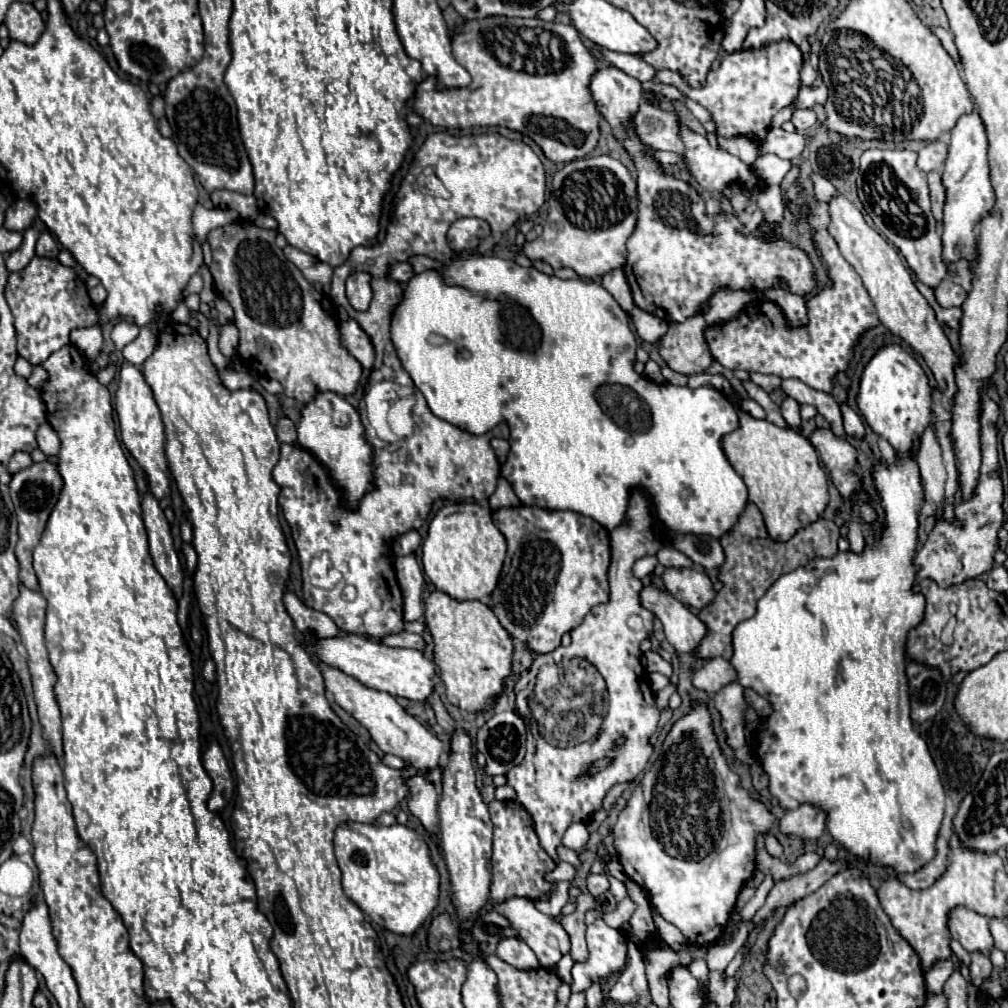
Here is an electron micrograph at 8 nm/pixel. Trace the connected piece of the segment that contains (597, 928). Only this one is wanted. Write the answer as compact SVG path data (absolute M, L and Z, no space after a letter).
M597 918L593 924L587 926L587 952L589 958L585 962L575 962L571 968L571 992L585 992L591 984L601 982L603 978L609 978L611 974L617 974L627 960L627 938L625 932L615 930L605 924L605 920Z

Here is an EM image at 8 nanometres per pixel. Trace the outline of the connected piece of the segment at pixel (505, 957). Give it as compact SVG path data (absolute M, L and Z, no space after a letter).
M511 936L511 938L503 938L503 942L497 944L497 952L495 952L503 962L521 968L521 970L533 970L539 968L539 960L535 958L535 952L521 942L519 938Z

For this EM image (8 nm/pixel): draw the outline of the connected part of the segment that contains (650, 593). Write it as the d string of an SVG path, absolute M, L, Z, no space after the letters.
M645 586L641 600L643 606L663 622L665 636L679 654L693 654L697 650L707 634L707 626L685 604L655 586Z

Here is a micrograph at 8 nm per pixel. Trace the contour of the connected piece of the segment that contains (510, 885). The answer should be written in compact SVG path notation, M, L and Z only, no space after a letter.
M489 802L489 814L493 822L493 854L491 854L491 900L501 902L511 896L539 898L551 884L543 880L543 874L555 868L553 858L539 846L539 838L533 828L533 820L527 810L517 802Z

